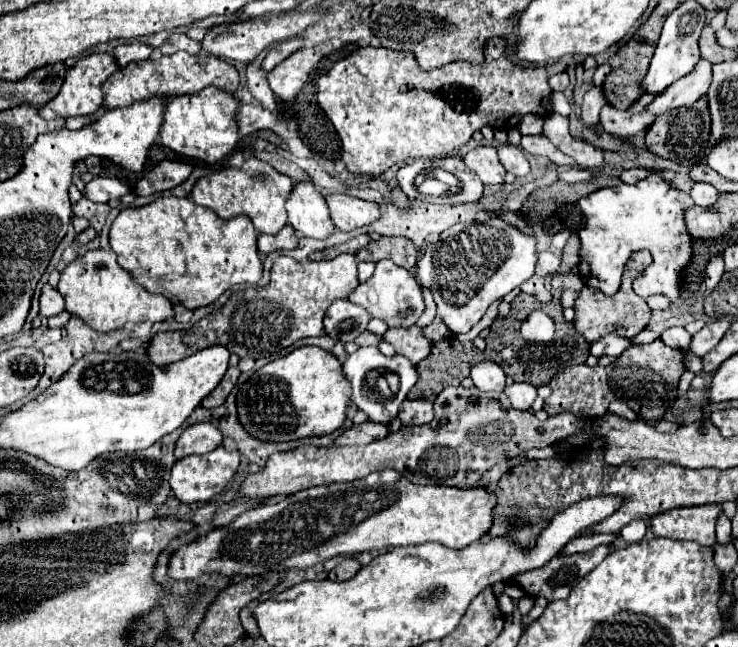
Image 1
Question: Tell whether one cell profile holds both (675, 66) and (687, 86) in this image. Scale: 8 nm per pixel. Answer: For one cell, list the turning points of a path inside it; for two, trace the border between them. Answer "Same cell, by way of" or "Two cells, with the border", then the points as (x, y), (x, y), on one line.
Two cells, with the border (655, 96), (662, 94), (662, 91), (665, 91), (678, 79), (689, 75), (697, 67), (701, 59)

